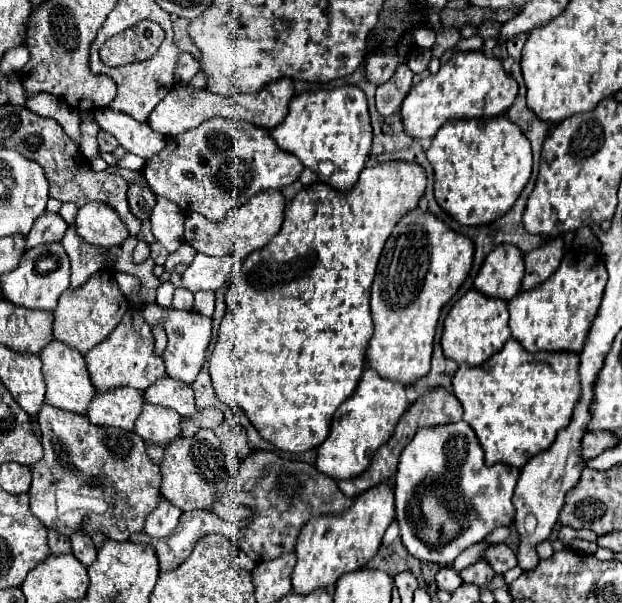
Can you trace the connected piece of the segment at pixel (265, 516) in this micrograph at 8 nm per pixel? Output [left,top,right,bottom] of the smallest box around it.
[212,450,350,562]

